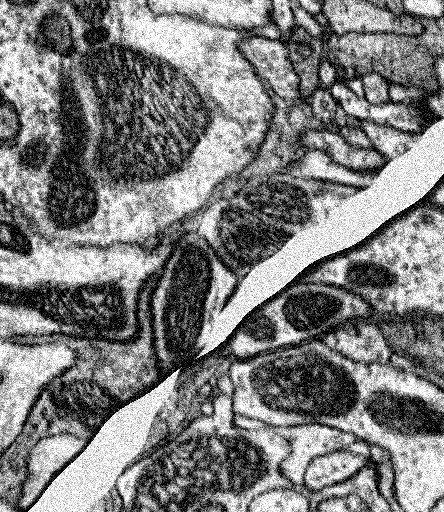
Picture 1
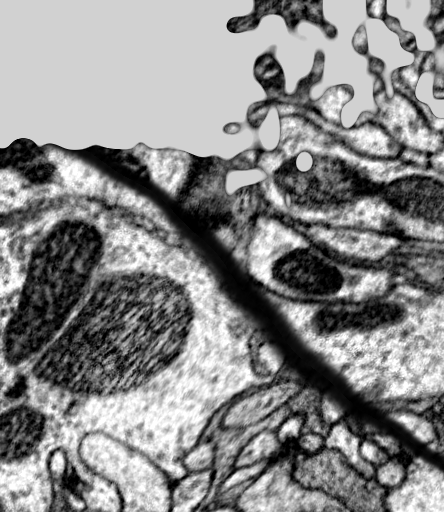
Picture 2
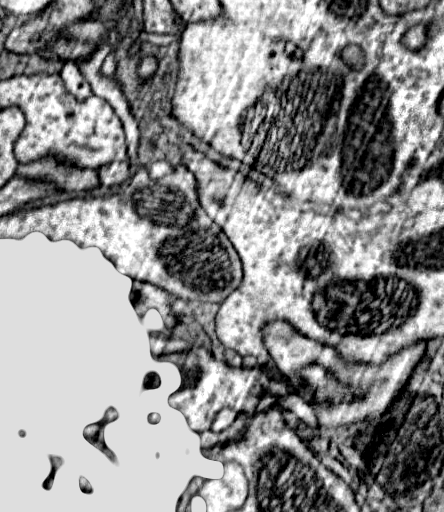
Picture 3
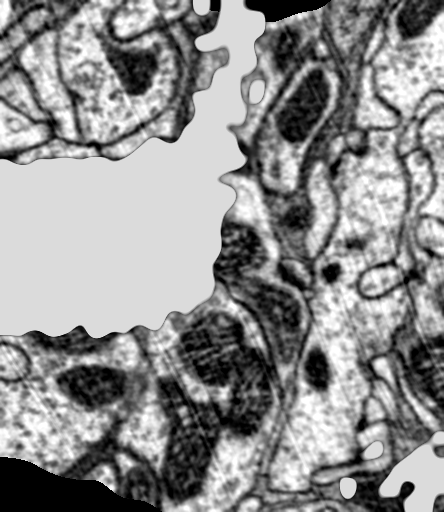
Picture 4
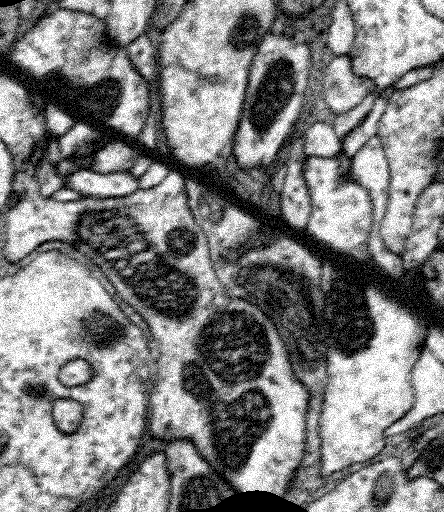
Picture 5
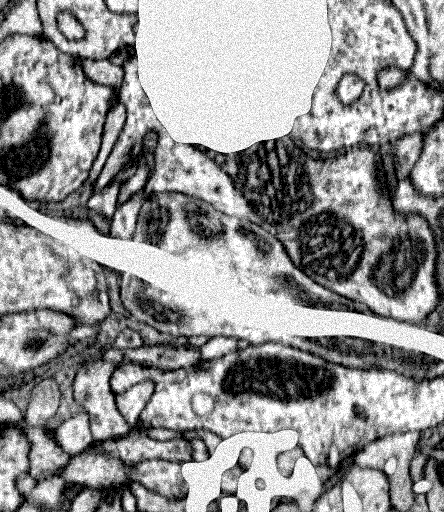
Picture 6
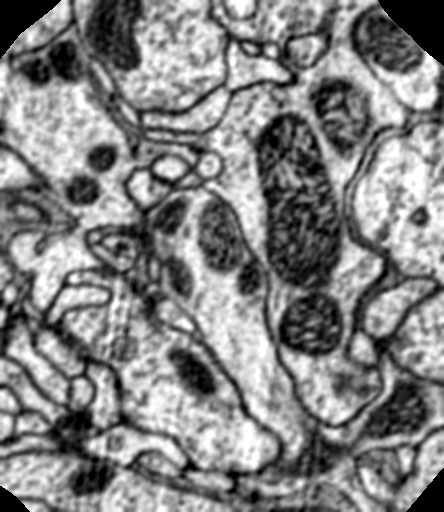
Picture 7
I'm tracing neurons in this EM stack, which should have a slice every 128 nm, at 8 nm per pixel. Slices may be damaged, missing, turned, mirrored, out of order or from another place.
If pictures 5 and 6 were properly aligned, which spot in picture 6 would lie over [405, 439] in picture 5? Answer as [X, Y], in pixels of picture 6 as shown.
[432, 439]

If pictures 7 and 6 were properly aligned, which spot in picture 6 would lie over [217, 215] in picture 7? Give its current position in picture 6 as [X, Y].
[194, 207]

